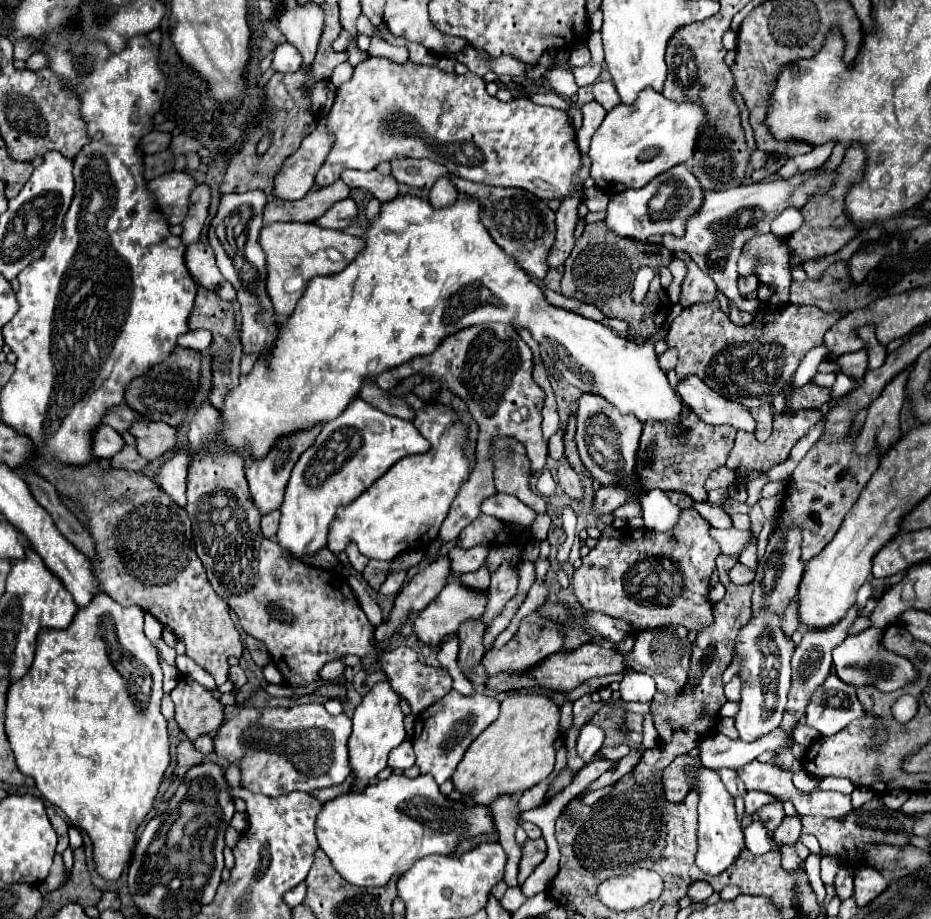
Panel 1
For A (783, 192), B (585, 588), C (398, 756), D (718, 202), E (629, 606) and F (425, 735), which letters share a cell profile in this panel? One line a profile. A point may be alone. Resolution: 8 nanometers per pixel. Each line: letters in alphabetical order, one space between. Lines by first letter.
A D
B E
C
F

